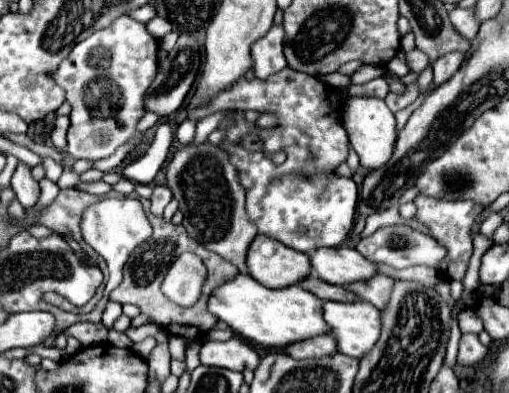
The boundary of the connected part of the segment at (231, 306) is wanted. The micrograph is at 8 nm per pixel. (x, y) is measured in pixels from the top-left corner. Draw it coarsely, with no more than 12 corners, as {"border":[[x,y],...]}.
{"border":[[248,274],[208,312],[266,348],[326,334],[322,300]]}

